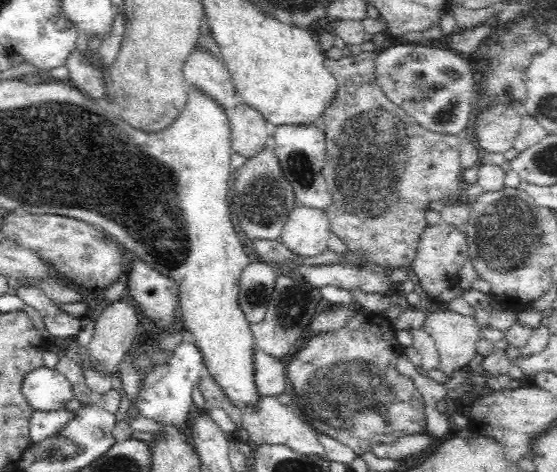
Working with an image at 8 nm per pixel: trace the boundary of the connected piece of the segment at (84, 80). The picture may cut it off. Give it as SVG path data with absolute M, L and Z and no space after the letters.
M77 49L70 54L66 67L69 69L68 80L74 84L85 95L92 96L98 100L102 99L103 94L108 89L102 81L104 71L94 67L88 61L88 55L80 55Z

